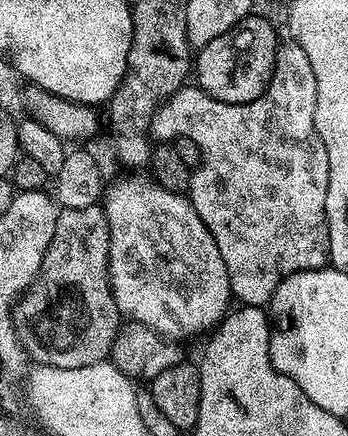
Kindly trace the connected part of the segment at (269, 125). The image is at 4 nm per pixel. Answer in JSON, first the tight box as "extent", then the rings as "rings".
{"extent":[149,43,329,306],"rings":[[[294,43],[280,44],[275,50],[275,69],[271,73],[271,82],[267,84],[267,90],[257,99],[253,99],[244,105],[234,105],[213,99],[203,89],[198,87],[184,87],[168,97],[151,116],[149,130],[152,138],[167,143],[176,137],[188,137],[197,143],[201,149],[201,161],[197,166],[197,173],[207,177],[207,181],[192,180],[189,186],[191,206],[201,215],[201,219],[209,227],[213,239],[217,243],[217,251],[221,251],[221,259],[225,259],[225,267],[229,271],[231,280],[231,296],[236,302],[243,305],[266,306],[271,296],[277,291],[277,287],[289,276],[310,269],[321,269],[328,264],[329,258],[329,227],[325,219],[325,191],[329,191],[329,155],[325,155],[325,143],[317,135],[315,126],[315,112],[317,111],[317,79],[313,79],[313,66],[309,64],[309,58],[305,51]]]}

